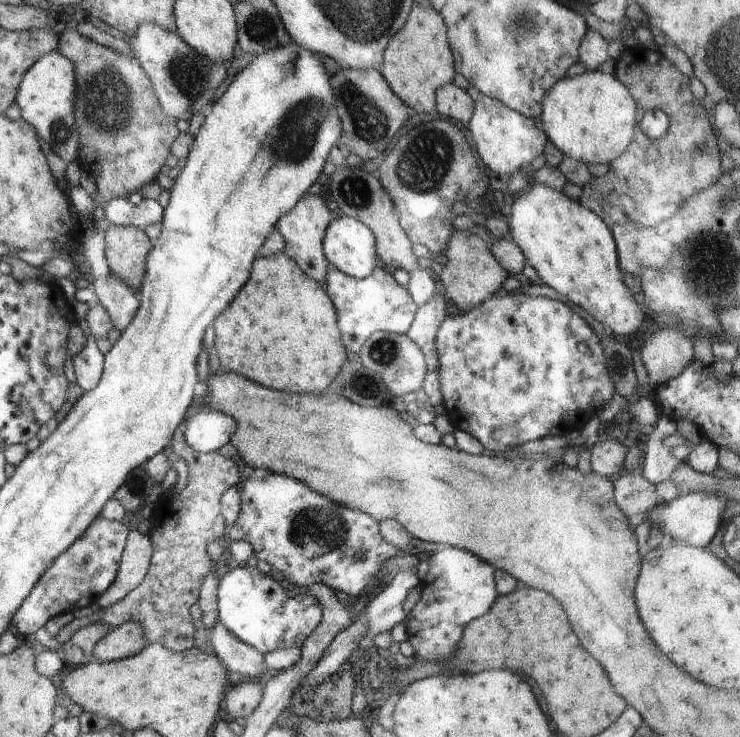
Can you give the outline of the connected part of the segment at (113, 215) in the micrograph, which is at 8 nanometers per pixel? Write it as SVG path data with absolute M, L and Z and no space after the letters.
M111 198L106 205L99 209L99 217L118 226L135 226L145 230L148 225L161 222L163 208L154 199L142 199L134 205L123 198Z

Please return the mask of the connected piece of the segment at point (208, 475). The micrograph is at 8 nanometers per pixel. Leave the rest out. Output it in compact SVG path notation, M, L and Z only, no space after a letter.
M208 348L200 352L196 367L198 384L185 419L178 425L171 443L175 454L188 466L186 487L176 500L162 493L156 502L154 522L144 526L149 533L153 553L151 563L144 580L131 590L122 600L107 607L98 623L117 627L125 622L139 622L144 629L145 639L149 643L165 646L174 652L184 652L194 646L194 625L189 608L197 602L199 588L208 575L216 574L216 562L210 559L206 546L210 541L225 536L225 518L221 511L221 496L243 479L241 465L225 458L218 451L211 453L196 452L185 439L185 426L188 417L208 405Z

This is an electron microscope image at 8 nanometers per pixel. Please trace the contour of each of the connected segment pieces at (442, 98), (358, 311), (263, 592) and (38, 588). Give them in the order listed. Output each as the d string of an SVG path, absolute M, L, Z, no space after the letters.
M455 83L443 84L436 93L435 115L449 118L453 123L458 122L465 127L472 118L475 102L467 91Z
M330 266L323 286L336 308L342 344L356 354L373 332L388 331L406 335L409 326L412 326L418 306L407 287L398 284L393 274L386 271L386 266L377 266L371 275L363 279L355 279Z
M238 566L222 576L217 588L217 611L219 621L227 626L227 629L236 635L238 640L256 647L261 653L267 653L276 649L288 647L301 648L304 639L312 634L312 631L320 624L323 610L319 602L308 591L301 595L290 598L280 586L280 582L274 580L270 575L261 572L258 567Z
M101 514L95 518L83 536L76 539L74 544L53 562L23 600L11 620L15 632L24 639L28 634L34 634L51 618L66 612L74 613L96 602L115 581L129 531L124 524L108 520Z

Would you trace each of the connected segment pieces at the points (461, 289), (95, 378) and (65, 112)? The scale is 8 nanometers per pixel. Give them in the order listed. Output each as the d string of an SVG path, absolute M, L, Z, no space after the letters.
M455 230L444 252L449 261L443 266L440 276L436 278L444 297L453 305L453 311L467 313L492 297L495 292L503 291L502 284L509 273L500 266L492 251L480 237L469 231Z
M88 336L82 352L73 356L75 381L83 393L91 391L100 382L103 360L103 354L96 346L96 339Z
M52 51L44 55L34 66L31 66L24 78L20 81L15 102L20 107L22 119L26 121L36 132L40 142L46 142L54 154L57 154L66 163L78 161L79 130L75 119L75 66L58 51Z

